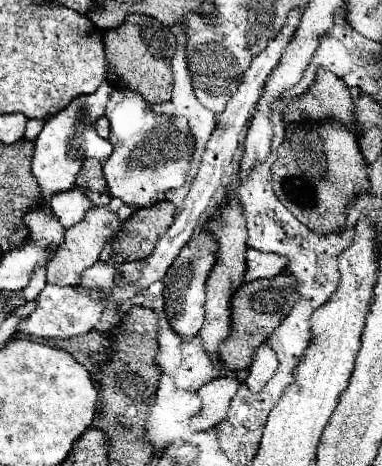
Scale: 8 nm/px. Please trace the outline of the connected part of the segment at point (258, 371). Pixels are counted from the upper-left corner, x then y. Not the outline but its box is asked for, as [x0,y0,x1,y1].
[247,344,279,392]

